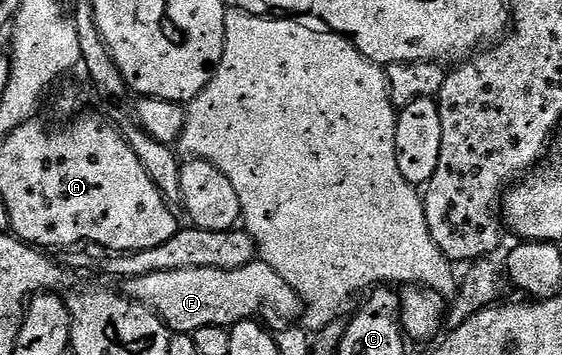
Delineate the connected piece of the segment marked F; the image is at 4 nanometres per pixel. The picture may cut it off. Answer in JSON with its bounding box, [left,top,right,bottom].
[123,262,299,334]

